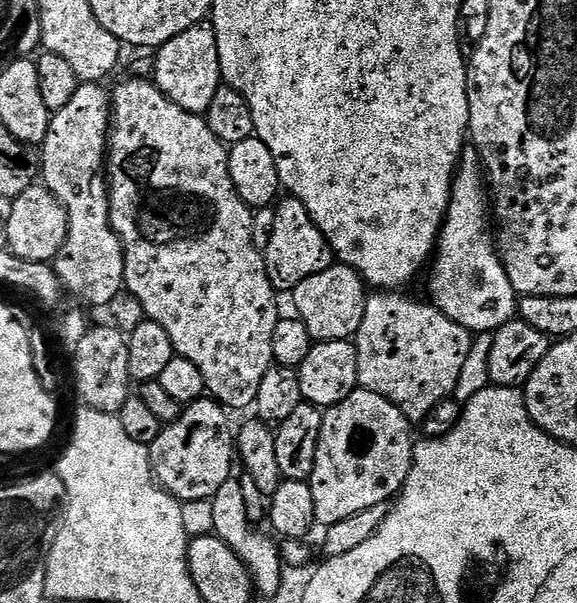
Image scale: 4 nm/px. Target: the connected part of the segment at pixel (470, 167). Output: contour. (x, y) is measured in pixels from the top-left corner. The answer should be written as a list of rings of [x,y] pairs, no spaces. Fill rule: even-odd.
[[[465,147],[460,156],[460,167],[452,180],[452,200],[448,204],[448,214],[440,228],[440,238],[436,241],[434,259],[427,269],[428,292],[432,295],[431,303],[438,311],[456,323],[460,323],[473,334],[493,333],[506,326],[518,316],[518,293],[510,286],[506,270],[500,261],[500,254],[494,239],[494,208],[490,203],[490,185],[480,163],[480,156],[475,148]]]

